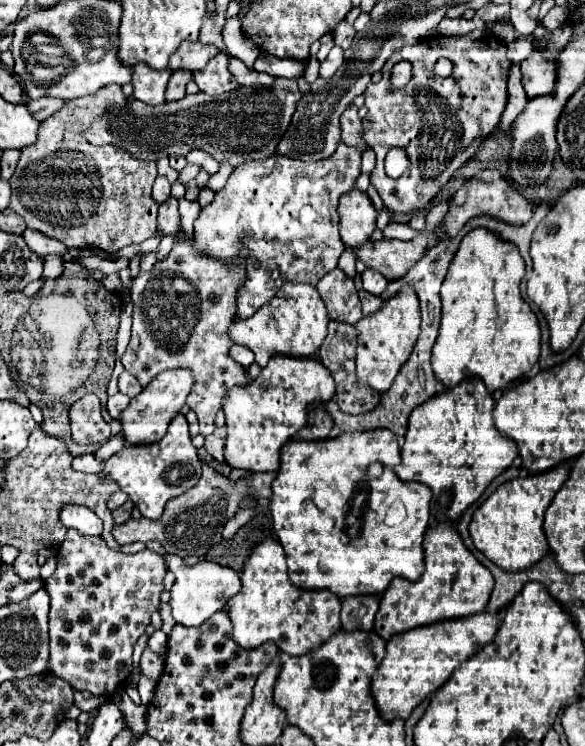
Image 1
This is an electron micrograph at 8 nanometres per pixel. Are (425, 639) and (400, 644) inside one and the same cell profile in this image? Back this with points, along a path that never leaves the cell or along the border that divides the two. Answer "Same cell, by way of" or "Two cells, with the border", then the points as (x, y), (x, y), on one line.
Same cell, by way of (412, 644)

